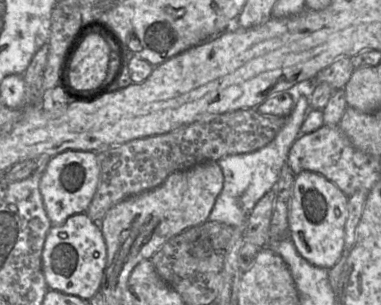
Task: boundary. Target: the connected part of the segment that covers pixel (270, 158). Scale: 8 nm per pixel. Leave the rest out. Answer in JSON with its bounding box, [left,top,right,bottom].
[209,96,311,227]

